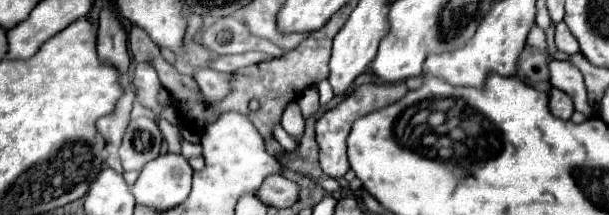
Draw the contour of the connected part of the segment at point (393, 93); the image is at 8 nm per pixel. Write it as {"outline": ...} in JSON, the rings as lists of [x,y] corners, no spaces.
{"outline":[[[403,82],[397,84],[361,84],[353,88],[349,96],[345,96],[335,108],[327,110],[317,122],[315,122],[315,140],[319,144],[319,156],[321,156],[321,168],[327,176],[331,178],[341,178],[349,170],[349,160],[347,160],[347,136],[351,132],[351,126],[357,118],[381,110],[387,104],[397,102],[407,94],[407,86]]]}

